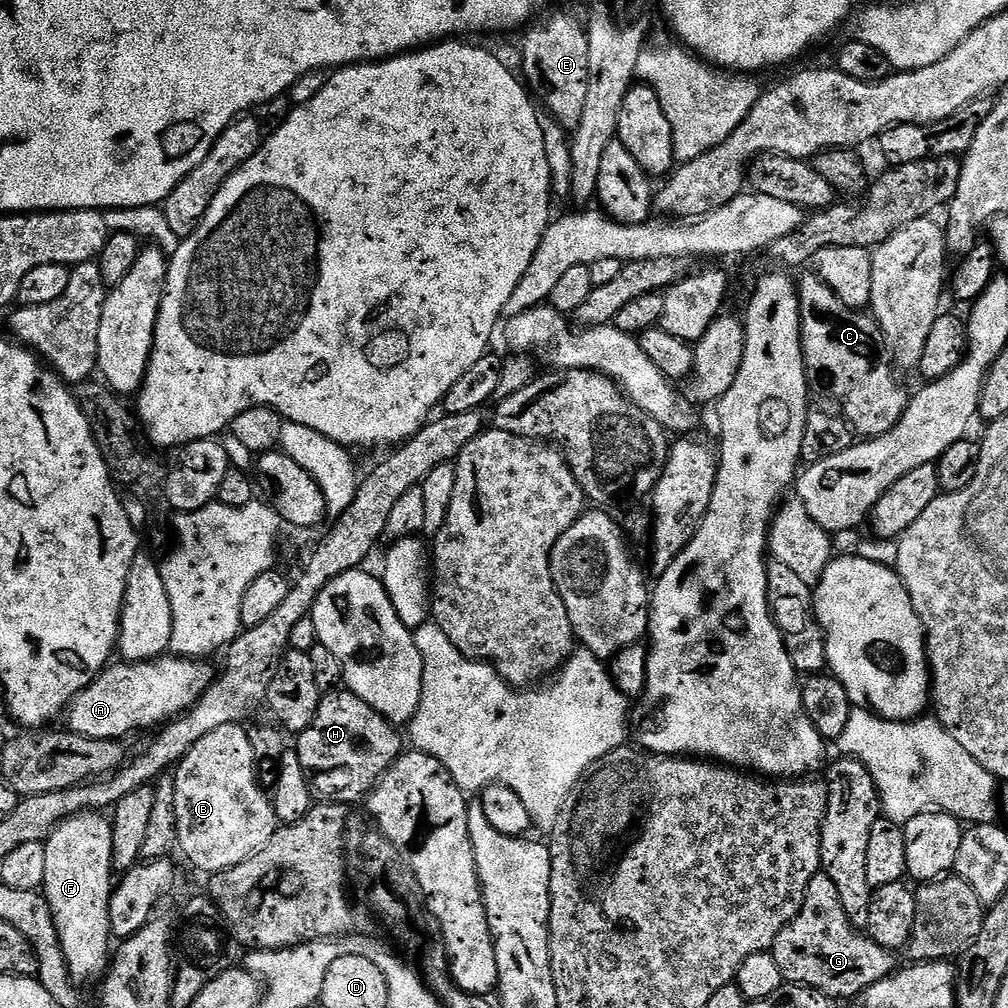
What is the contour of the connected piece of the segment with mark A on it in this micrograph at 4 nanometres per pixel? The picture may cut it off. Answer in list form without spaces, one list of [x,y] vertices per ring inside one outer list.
[[[165,654],[154,660],[116,663],[109,663],[108,667],[97,676],[95,682],[80,691],[68,705],[66,721],[68,720],[67,727],[71,731],[95,740],[123,741],[124,736],[130,735],[131,732],[140,732],[143,728],[155,729],[176,719],[177,716],[184,715],[189,709],[195,707],[200,696],[207,691],[214,679],[214,671],[212,672],[211,666],[208,665],[211,663],[187,660],[185,656]]]

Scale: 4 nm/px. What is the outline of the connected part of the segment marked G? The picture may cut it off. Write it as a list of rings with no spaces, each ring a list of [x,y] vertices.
[[[823,870],[817,872],[814,878],[810,878],[810,886],[804,895],[800,913],[780,931],[770,951],[774,962],[778,962],[778,970],[784,975],[787,983],[804,984],[807,988],[816,988],[829,998],[859,997],[870,986],[874,986],[874,982],[885,980],[887,976],[893,975],[897,967],[897,957],[893,953],[878,947],[861,929],[852,927],[850,918],[846,918],[846,910],[842,910],[842,898],[838,898],[838,886],[830,882],[830,878]]]

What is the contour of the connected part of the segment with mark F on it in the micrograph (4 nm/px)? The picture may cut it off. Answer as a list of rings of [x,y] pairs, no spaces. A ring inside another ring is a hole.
[[[100,814],[72,816],[63,820],[43,841],[46,878],[42,895],[54,918],[68,973],[80,986],[103,981],[110,963],[108,940],[113,939],[110,902],[114,887],[112,826],[102,817]]]

